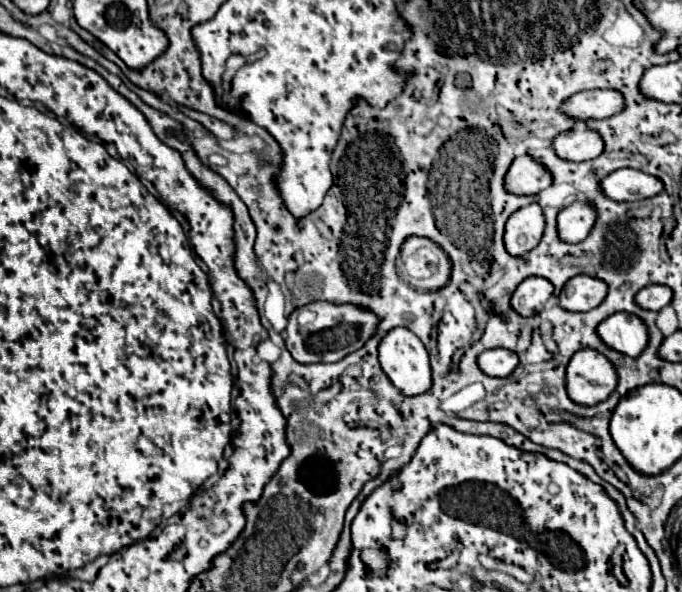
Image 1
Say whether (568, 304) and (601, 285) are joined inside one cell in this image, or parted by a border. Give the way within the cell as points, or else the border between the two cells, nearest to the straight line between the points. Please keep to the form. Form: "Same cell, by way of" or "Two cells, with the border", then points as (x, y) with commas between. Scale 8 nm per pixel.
Same cell, by way of (577, 295)

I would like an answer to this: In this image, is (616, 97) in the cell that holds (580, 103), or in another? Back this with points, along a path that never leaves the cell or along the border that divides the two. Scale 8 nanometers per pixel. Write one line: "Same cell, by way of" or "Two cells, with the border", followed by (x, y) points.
Same cell, by way of (598, 103)

